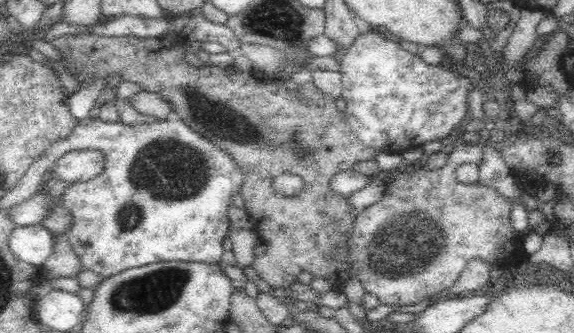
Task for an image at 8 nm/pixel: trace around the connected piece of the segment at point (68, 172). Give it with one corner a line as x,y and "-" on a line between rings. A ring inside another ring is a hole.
81,149
65,153
49,169
52,177
66,185
93,179
104,168
104,155
98,149

